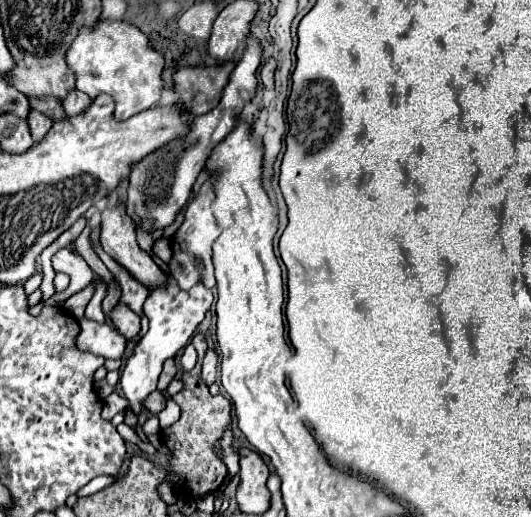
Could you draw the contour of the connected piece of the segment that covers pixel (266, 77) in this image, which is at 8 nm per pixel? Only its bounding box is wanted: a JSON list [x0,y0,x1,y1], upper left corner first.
[261,58,277,90]

